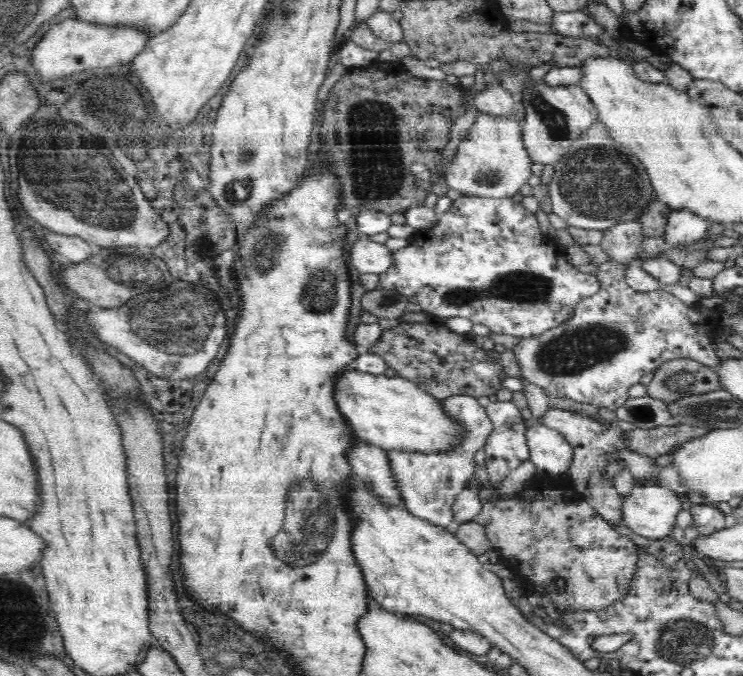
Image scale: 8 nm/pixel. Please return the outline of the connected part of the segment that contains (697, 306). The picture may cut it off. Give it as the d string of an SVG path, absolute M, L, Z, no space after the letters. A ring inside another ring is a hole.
M608 260L599 265L595 277L599 284L596 294L578 302L572 318L553 326L542 334L521 336L512 351L522 367L521 376L528 382L542 387L550 398L571 398L576 402L605 406L618 411L629 399L629 390L639 382L642 376L656 370L663 362L679 356L696 359L708 364L715 371L722 368L723 361L718 362L712 342L708 342L708 324L720 320L724 308L716 306L716 316L712 308L706 308L701 298L694 305L688 306L674 295L662 288L649 293L632 290L624 278L625 269L618 262Z

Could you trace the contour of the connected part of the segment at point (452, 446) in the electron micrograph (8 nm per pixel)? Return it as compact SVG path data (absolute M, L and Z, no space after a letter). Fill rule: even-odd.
M349 370L342 376L342 380L338 382L337 386L337 399L338 405L341 406L342 413L345 414L347 422L350 422L350 425L354 427L354 431L356 431L356 435L358 435L359 440L368 446L372 446L372 449L378 449L380 451L384 451L390 454L426 454L426 455L444 455L449 456L454 452L460 451L464 442L466 442L466 438L470 436L470 427L466 425L462 419L454 417L454 415L450 414L449 410L446 409L444 403L439 401L429 390L426 390L426 387L420 386L418 381L410 380L402 375L397 376L386 376L386 375L378 375L374 376L373 374L352 371Z

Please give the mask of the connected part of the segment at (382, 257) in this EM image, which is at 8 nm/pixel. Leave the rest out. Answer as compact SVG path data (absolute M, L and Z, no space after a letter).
M359 240L352 246L351 260L358 272L380 275L394 266L394 251L386 244Z

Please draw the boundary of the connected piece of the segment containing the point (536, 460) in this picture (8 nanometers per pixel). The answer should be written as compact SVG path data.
M532 421L526 434L531 462L537 470L552 477L568 473L575 462L575 449L558 430L539 421Z

